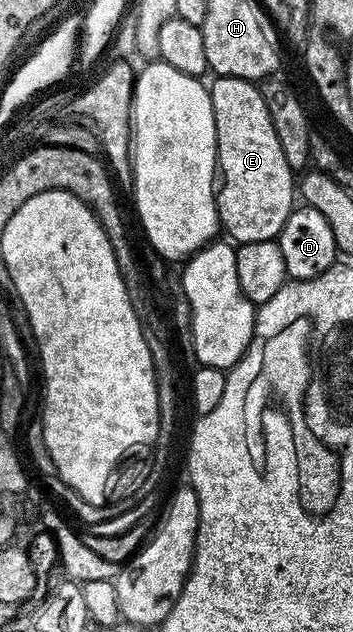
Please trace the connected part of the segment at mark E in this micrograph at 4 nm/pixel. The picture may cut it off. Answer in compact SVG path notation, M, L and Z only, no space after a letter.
M222 75L214 78L209 96L217 134L219 186L217 218L234 244L276 240L295 206L295 173L283 157L275 125L263 105L261 88L256 82Z

